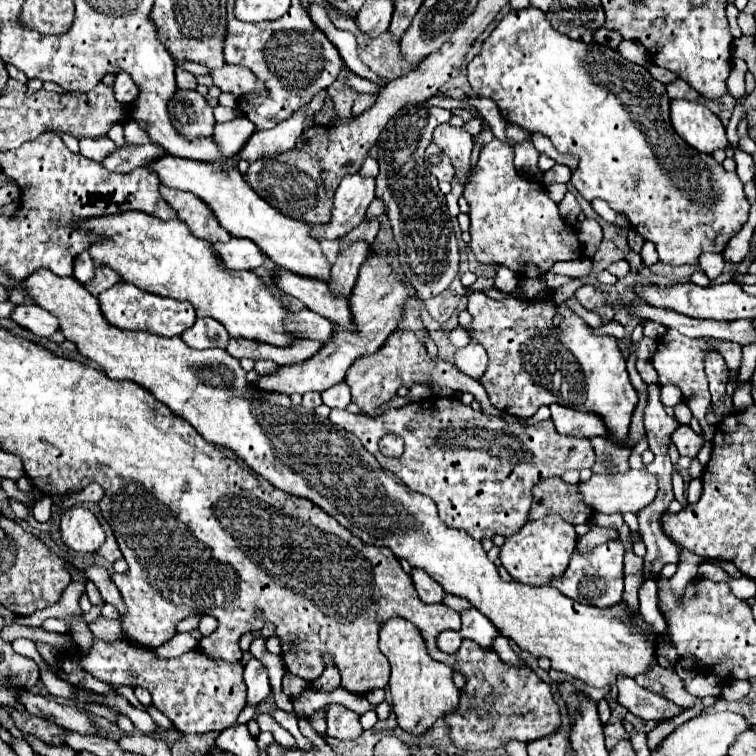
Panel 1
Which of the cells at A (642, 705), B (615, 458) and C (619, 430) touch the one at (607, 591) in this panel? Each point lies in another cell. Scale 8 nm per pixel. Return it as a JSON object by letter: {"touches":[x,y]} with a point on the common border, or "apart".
{"A":"apart","B":"apart","C":"apart"}

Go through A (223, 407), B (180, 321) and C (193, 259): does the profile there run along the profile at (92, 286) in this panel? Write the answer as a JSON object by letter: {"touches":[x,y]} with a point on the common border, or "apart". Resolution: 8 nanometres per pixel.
{"A":{"touches":[88,291]},"B":{"touches":[108,287]},"C":{"touches":[110,268]}}

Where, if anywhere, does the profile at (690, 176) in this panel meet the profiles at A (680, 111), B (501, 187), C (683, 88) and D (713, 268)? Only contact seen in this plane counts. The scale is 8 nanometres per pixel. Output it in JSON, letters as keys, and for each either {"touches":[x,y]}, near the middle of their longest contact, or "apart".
{"A":{"touches":[680,136]},"B":{"touches":[520,126]},"C":{"touches":[667,94]},"D":{"touches":[705,252]}}

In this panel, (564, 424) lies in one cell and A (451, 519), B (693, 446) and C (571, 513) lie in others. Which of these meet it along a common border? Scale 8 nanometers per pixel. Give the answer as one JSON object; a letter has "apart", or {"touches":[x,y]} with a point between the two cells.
{"A":{"touches":[565,434]},"B":"apart","C":"apart"}

